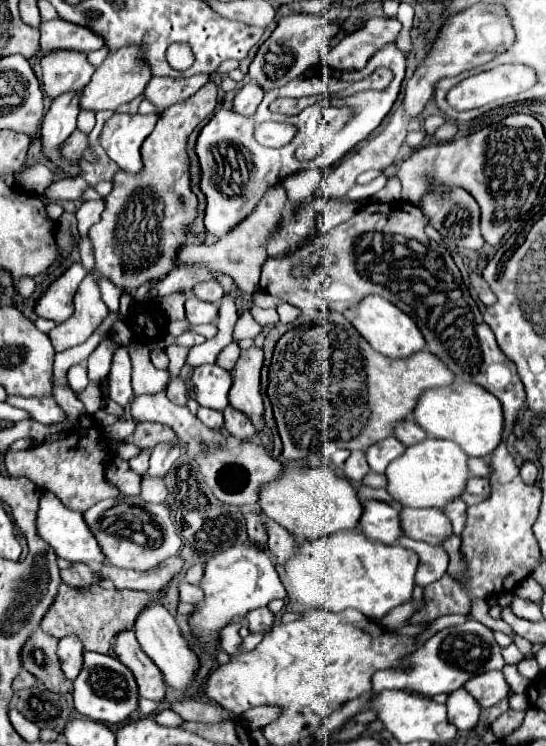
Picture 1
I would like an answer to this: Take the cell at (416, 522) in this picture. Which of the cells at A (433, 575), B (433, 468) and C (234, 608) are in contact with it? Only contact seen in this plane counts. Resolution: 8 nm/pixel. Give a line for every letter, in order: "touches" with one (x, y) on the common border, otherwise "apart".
A: touches (424, 541)
B: touches (422, 507)
C: apart

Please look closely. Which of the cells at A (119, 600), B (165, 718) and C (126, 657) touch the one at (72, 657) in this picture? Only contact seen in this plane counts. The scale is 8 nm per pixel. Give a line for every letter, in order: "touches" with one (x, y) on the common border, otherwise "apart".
A: touches (75, 636)
B: apart
C: apart

